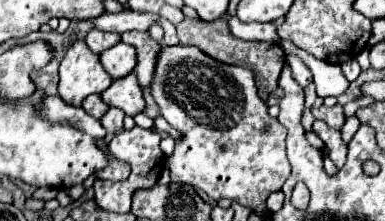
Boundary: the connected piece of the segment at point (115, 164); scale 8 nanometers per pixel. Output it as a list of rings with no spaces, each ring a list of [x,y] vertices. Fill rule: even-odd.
[[[108,154],[108,166],[102,168],[102,170],[98,170],[98,172],[96,172],[96,178],[124,180],[124,178],[128,178],[128,174],[130,174],[130,166],[124,164],[124,162],[120,162],[120,160],[116,160],[116,158],[112,158],[112,156]]]

